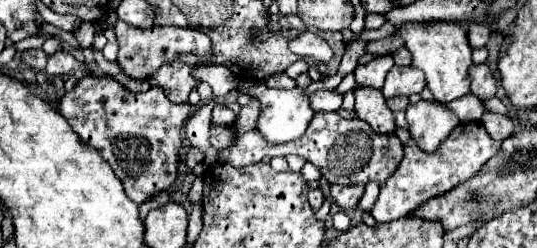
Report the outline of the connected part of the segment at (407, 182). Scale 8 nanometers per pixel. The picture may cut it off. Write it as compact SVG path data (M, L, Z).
M461 123L457 125L451 135L439 145L435 153L423 151L417 141L411 137L409 143L405 145L405 155L403 161L399 163L399 169L391 177L391 181L381 185L381 193L377 199L377 205L373 209L373 217L379 223L389 223L393 219L405 217L411 213L419 203L443 195L455 185L463 183L465 179L473 177L481 165L491 159L497 151L501 149L501 141L495 141L489 137L489 133L483 129L483 123Z

